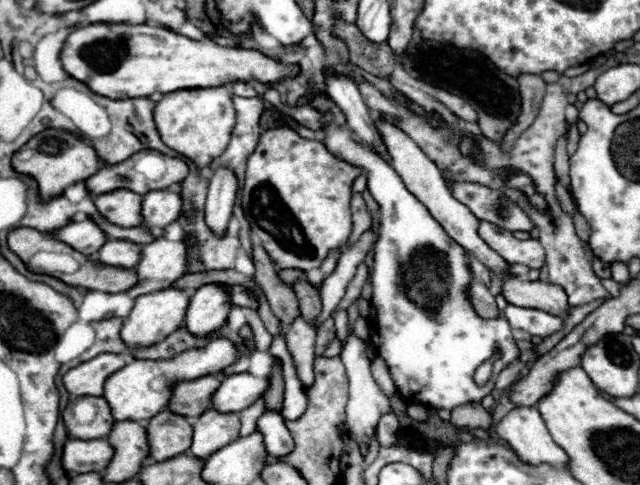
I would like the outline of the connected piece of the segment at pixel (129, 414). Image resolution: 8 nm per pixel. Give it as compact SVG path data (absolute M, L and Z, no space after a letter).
M211 340L205 348L199 350L187 350L181 352L179 356L171 358L171 360L133 360L131 364L127 364L125 368L113 372L107 382L105 382L105 394L103 398L109 402L111 406L111 414L113 420L121 422L121 420L133 420L133 422L147 422L149 418L153 418L155 414L159 414L171 396L171 386L179 380L195 380L207 374L219 374L223 368L227 368L229 364L235 362L237 350L235 346L225 340Z

